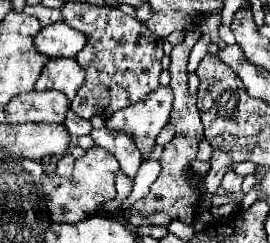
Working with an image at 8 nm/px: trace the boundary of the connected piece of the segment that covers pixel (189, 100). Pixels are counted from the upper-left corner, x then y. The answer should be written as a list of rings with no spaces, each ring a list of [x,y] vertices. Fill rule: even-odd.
[[[200,16],[192,18],[192,22],[188,22],[188,26],[184,30],[186,32],[184,42],[174,46],[172,54],[170,54],[172,64],[170,64],[168,70],[170,70],[170,76],[172,76],[170,88],[174,90],[174,108],[172,108],[172,114],[170,114],[170,122],[176,128],[176,136],[174,136],[172,142],[168,142],[164,146],[164,154],[160,158],[162,172],[160,172],[158,180],[152,184],[148,196],[138,200],[136,204],[132,204],[132,208],[124,210],[124,218],[132,226],[166,226],[168,222],[172,222],[176,218],[180,222],[184,222],[184,224],[192,224],[196,214],[198,214],[198,210],[200,210],[200,192],[184,176],[186,168],[196,158],[198,144],[204,138],[204,126],[200,122],[200,114],[198,114],[198,108],[196,108],[196,96],[188,94],[188,74],[186,74],[186,64],[188,64],[190,50],[198,42],[198,38],[202,36],[202,32],[198,28],[198,20],[200,20]]]

